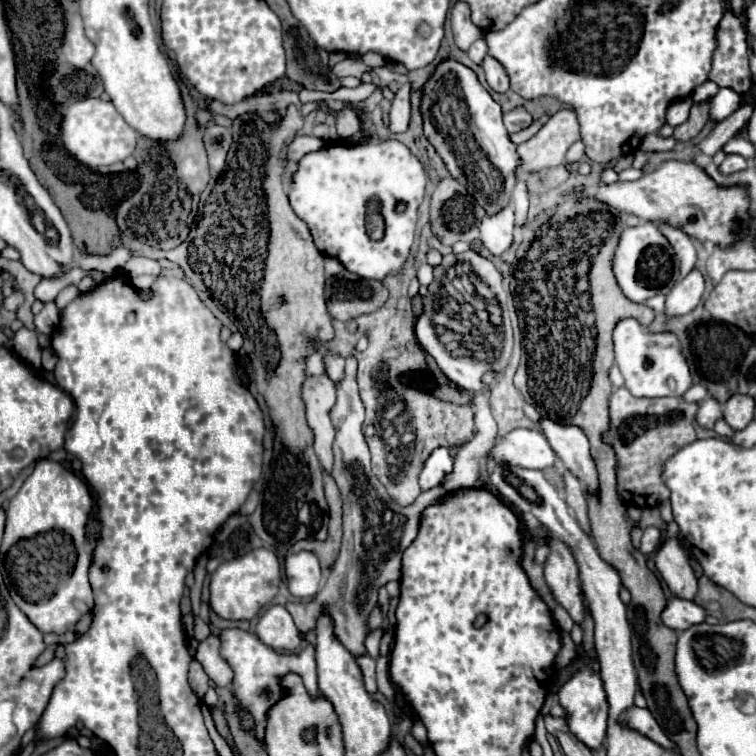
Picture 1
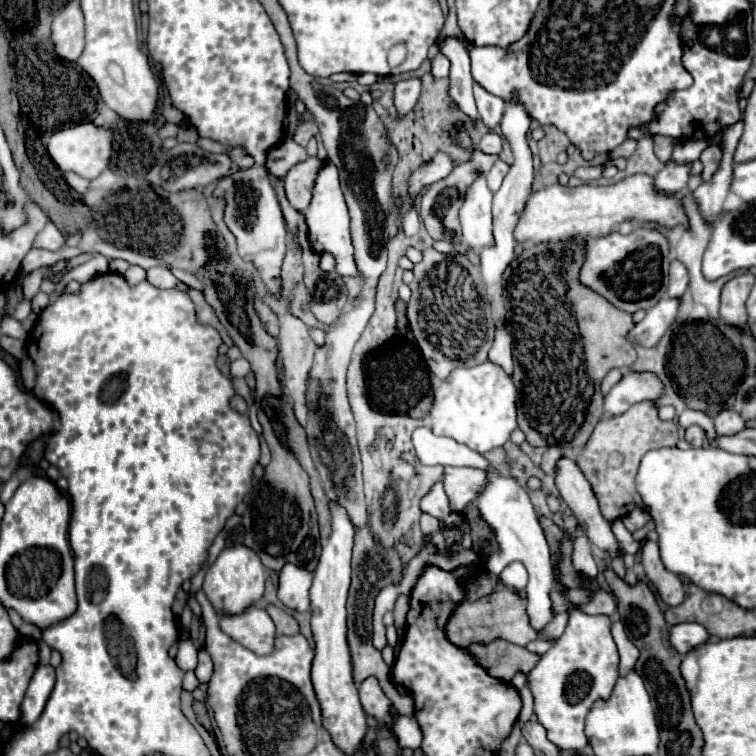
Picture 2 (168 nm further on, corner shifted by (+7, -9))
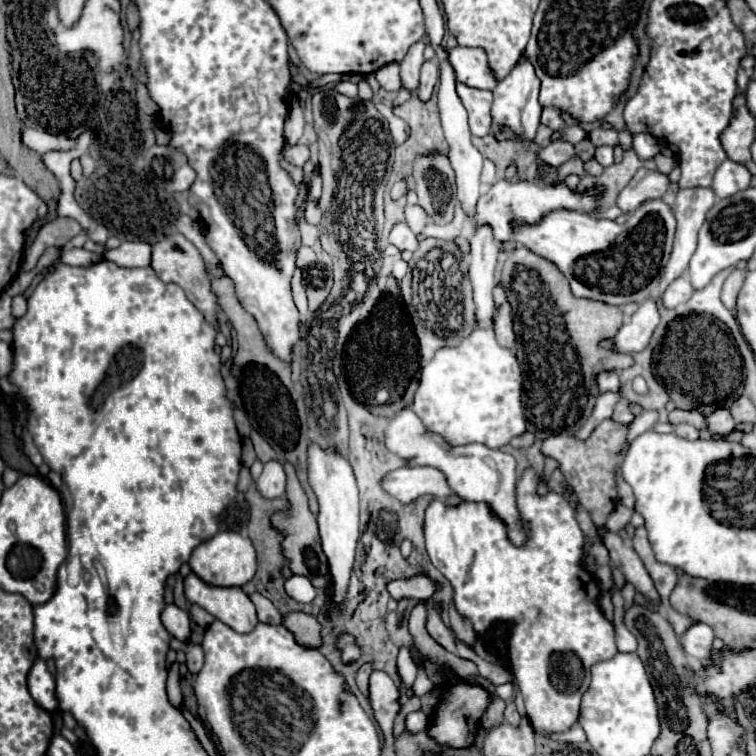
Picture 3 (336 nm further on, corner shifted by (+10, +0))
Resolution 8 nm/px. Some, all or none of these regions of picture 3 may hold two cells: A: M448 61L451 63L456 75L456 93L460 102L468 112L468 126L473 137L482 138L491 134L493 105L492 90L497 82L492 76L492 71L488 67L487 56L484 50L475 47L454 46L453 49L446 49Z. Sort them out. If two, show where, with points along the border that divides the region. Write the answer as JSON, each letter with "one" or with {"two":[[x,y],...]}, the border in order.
{"A":{"two":[[457,83],[462,82],[469,86],[490,90]]}}

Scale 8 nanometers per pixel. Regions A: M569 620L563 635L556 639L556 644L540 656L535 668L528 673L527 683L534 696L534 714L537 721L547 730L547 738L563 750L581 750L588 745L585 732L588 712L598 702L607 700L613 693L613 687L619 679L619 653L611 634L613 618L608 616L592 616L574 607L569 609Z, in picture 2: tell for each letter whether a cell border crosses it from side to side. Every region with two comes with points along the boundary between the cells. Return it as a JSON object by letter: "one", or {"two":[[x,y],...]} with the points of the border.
{"A":"one"}

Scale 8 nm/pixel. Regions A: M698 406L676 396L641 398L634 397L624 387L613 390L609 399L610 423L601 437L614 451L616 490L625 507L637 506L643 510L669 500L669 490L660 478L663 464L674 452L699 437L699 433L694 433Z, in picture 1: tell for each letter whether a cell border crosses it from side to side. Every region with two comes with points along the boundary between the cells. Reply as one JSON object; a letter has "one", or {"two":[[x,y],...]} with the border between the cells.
{"A":"one"}

